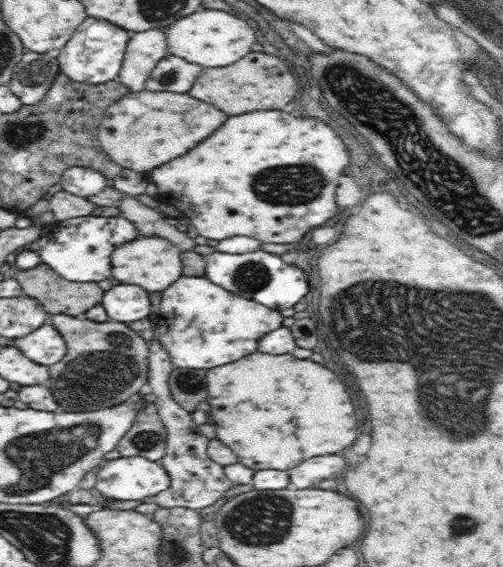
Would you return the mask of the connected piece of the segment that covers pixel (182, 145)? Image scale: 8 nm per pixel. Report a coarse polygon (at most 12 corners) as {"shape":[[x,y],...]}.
{"shape":[[129,92],[105,108],[102,151],[147,174],[227,115],[187,93]]}

